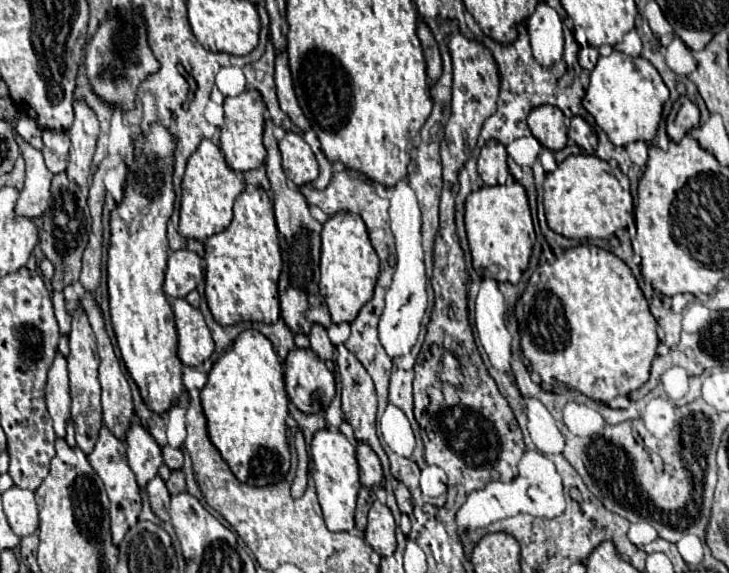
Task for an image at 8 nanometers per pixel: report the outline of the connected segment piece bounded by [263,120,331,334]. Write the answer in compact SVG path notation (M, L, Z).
M267 120L263 144L267 148L267 178L271 182L271 198L273 198L273 210L279 230L279 244L281 244L281 256L283 256L283 270L279 278L279 300L281 300L281 314L291 328L293 334L303 332L309 334L311 324L323 324L329 328L331 316L325 304L325 298L319 292L319 252L321 252L321 224L311 216L309 202L305 196L289 184L285 178L285 172L281 168L281 152L277 148L277 138L273 136L275 122Z

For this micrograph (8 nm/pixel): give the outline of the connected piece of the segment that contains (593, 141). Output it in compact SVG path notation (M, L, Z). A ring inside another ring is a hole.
M573 118L569 124L569 138L583 148L587 154L593 154L597 148L597 134L593 132L593 128L583 120L583 118Z

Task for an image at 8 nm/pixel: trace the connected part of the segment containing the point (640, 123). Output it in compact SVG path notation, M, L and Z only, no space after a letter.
M613 50L611 56L599 56L597 66L591 72L591 84L585 92L583 106L615 146L627 146L635 140L651 142L655 138L667 98L669 90L665 82L645 58L633 58Z

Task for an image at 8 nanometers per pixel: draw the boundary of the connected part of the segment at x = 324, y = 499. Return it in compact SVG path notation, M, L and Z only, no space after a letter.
M323 428L313 436L311 458L313 458L313 480L317 488L317 498L323 508L327 528L333 532L353 530L355 528L355 500L361 488L355 446L339 430Z

